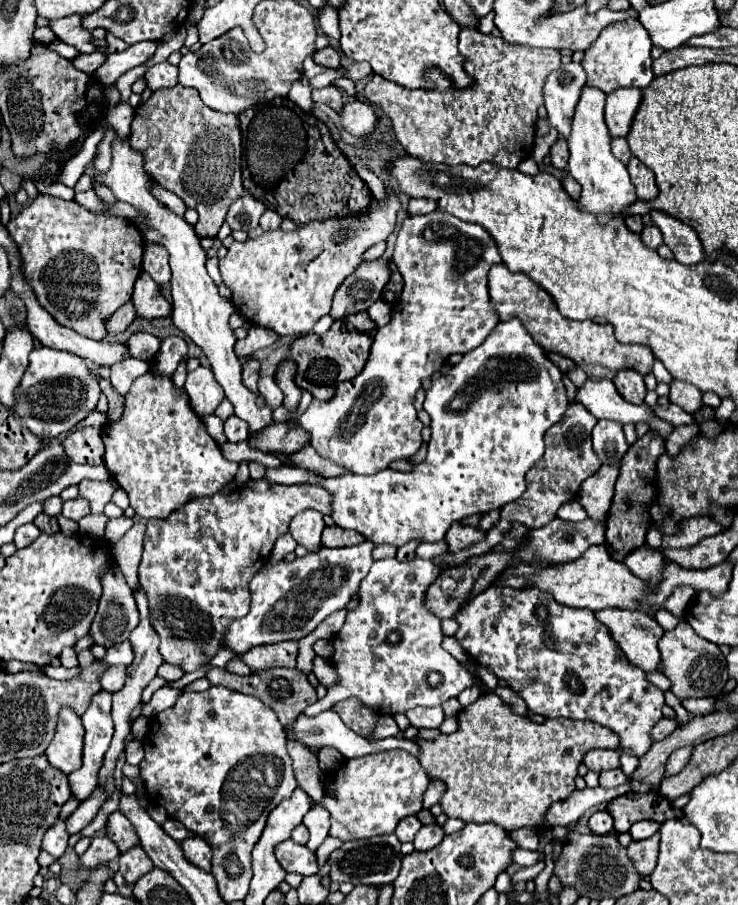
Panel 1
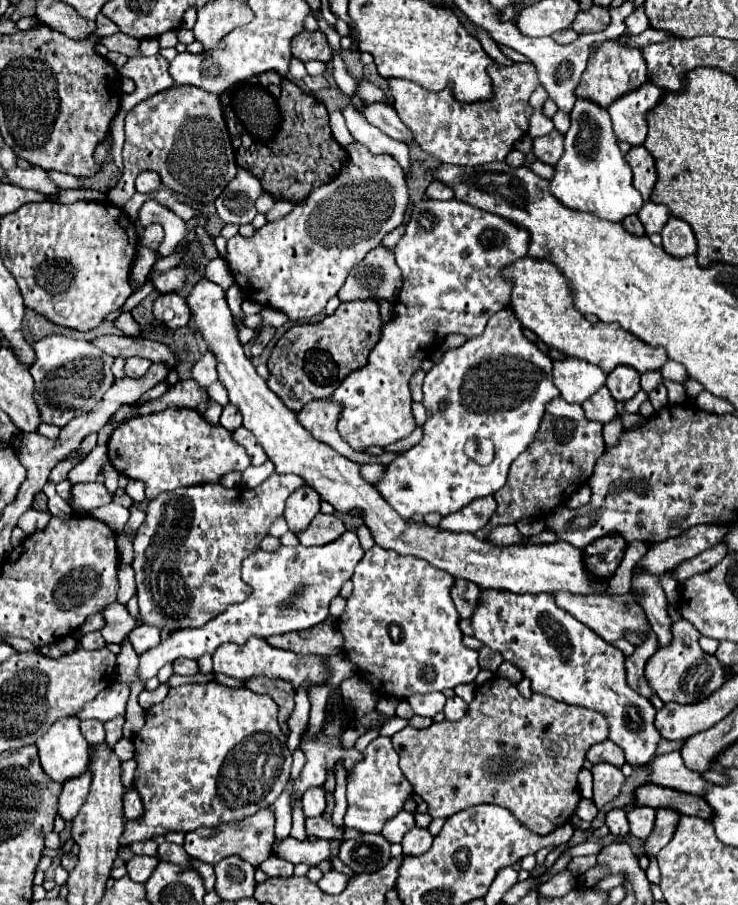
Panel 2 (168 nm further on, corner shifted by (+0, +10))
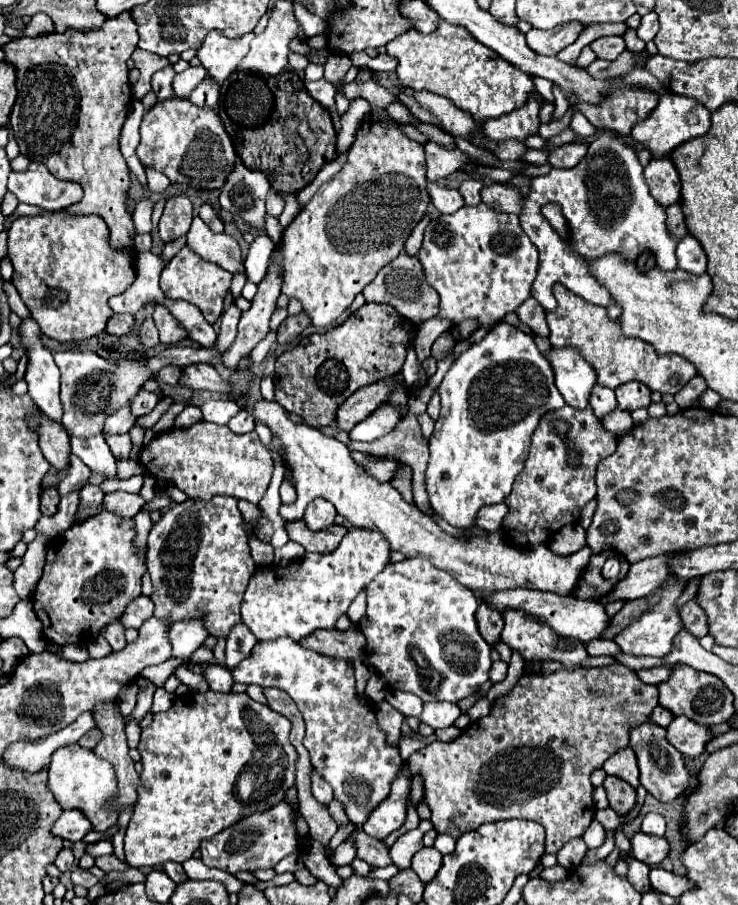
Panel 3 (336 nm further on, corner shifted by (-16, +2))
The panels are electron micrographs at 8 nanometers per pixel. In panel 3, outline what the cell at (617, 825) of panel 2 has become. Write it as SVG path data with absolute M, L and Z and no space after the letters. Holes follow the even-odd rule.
M642 831L630 837L630 845L632 855L646 865L658 865L668 855L668 841L664 837L652 837Z

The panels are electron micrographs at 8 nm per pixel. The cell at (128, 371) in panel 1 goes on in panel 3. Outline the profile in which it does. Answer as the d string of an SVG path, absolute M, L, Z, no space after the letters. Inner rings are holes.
M168 365L168 367L162 367L158 371L158 381L160 383L168 383L168 385L176 385L176 379L180 377L180 367L174 367L174 365Z

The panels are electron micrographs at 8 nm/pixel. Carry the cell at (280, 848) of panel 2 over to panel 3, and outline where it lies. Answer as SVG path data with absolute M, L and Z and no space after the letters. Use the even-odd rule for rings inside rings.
M344 841L340 847L336 847L336 849L332 851L332 855L330 855L330 863L332 863L334 867L350 865L352 859L356 857L356 851L354 851L354 849L356 849L356 847L352 847L352 843Z

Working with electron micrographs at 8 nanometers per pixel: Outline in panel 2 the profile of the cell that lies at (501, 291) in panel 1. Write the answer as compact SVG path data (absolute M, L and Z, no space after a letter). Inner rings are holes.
M528 257L506 267L504 275L514 283L510 307L514 309L516 317L524 327L532 329L548 347L554 347L568 357L584 359L592 365L598 365L606 373L620 365L632 367L638 373L660 371L662 365L668 361L668 355L662 347L650 347L648 343L636 339L632 333L620 329L618 323L590 323L574 307L570 283L554 263Z

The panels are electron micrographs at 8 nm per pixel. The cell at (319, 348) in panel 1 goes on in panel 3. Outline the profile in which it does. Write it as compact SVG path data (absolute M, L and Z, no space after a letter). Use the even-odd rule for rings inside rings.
M366 303L342 325L326 333L306 337L298 347L276 359L276 401L290 413L302 417L310 427L326 427L344 399L364 385L376 383L402 371L406 345L412 341L414 325L394 307Z

